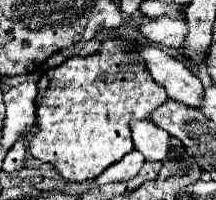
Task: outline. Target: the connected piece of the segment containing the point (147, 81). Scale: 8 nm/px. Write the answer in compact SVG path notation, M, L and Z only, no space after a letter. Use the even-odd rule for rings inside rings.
M114 36L114 38L108 38L108 40L102 40L100 44L100 50L96 54L90 54L90 56L72 56L68 58L66 62L62 62L60 66L56 68L50 68L42 74L42 78L38 80L40 82L40 90L38 90L38 98L36 98L36 106L38 106L38 120L36 120L36 128L38 132L34 132L30 136L30 144L28 144L28 152L42 160L42 162L50 162L60 174L62 178L66 180L72 180L72 182L82 182L82 180L88 180L88 178L96 178L98 174L102 174L110 164L118 162L122 156L126 156L128 152L134 150L134 144L132 144L132 132L130 132L130 122L132 120L144 120L144 118L150 118L150 112L154 112L158 106L162 106L168 96L166 96L166 90L164 86L160 86L150 74L148 74L148 68L144 68L144 64L138 58L138 52L140 52L140 42L138 40L130 40L130 38L124 38L124 36Z

